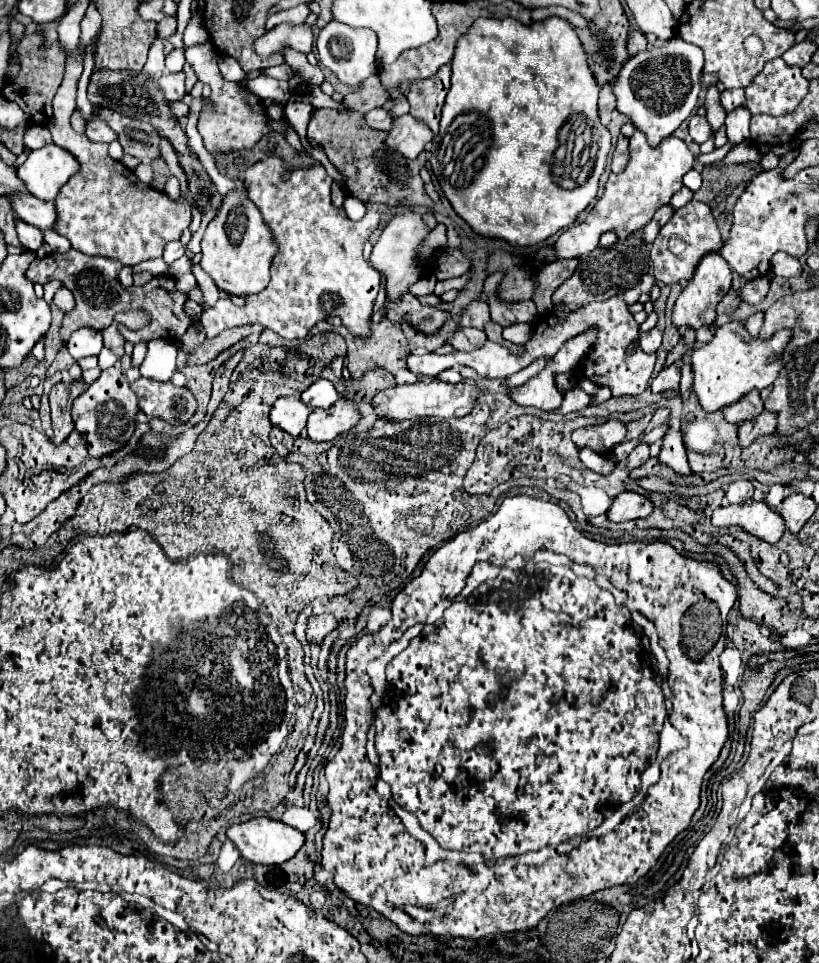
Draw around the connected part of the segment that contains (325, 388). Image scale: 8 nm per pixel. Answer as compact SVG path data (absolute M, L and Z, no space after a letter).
M320 378L318 382L314 382L314 384L312 384L308 390L304 390L302 396L300 396L300 400L302 400L306 406L310 406L310 408L322 408L322 410L330 408L338 398L340 398L340 396L338 396L334 384L328 382L328 380L324 380L324 378Z

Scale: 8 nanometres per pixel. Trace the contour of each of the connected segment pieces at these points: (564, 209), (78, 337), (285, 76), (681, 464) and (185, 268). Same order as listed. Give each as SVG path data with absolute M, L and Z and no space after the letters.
M552 16L542 22L534 22L532 26L524 26L512 18L504 18L504 20L480 18L480 20L476 20L470 26L468 34L462 36L456 44L456 52L452 58L452 86L446 96L446 104L442 108L442 120L440 120L440 136L442 138L438 138L440 140L438 148L436 148L436 152L432 152L432 158L430 158L432 172L438 178L440 188L444 192L444 196L448 198L450 206L454 208L454 212L478 236L506 240L510 246L520 246L520 248L540 244L546 238L550 238L552 234L556 234L558 230L576 222L580 212L596 198L598 180L600 180L600 174L604 172L606 156L612 150L610 132L598 120L598 106L596 106L598 92L600 92L600 88L598 88L592 72L588 72L588 64L584 60L584 50L580 48L580 40L578 40L574 28L566 20Z
M80 328L70 336L66 348L74 356L74 360L84 356L96 356L102 350L102 332L94 328Z
M286 62L278 66L266 68L263 70L262 73L271 76L273 78L276 78L278 80L284 80L284 81L289 81L294 75L294 72L290 68L290 66L286 64Z
M670 416L666 420L666 424L668 424L668 432L662 438L662 450L658 454L658 462L672 468L678 476L690 476L692 470L688 466L686 448L682 444L682 436L680 436L680 418Z
M182 256L182 258L178 258L178 260L170 266L170 276L174 276L174 278L182 276L182 274L190 272L190 266L192 266L192 262L190 262L186 256Z

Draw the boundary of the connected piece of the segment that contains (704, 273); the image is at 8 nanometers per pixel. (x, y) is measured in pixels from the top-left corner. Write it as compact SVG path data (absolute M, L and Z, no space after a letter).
M712 252L712 256L704 256L704 260L700 260L700 268L696 268L696 276L688 282L688 286L682 290L682 294L674 304L672 326L674 328L690 326L694 330L700 326L712 326L716 320L716 306L730 288L732 288L732 270L728 268L728 262L718 252Z

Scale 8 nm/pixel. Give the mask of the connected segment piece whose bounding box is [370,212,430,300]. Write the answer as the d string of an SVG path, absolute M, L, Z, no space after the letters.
M406 212L402 216L394 216L390 220L390 224L384 228L380 240L374 244L370 262L386 278L386 292L388 292L388 296L392 296L392 300L396 300L396 296L402 296L404 292L408 292L408 286L414 284L418 278L422 278L424 268L414 264L414 258L416 258L418 244L426 238L428 232L430 230L424 226L420 214Z

